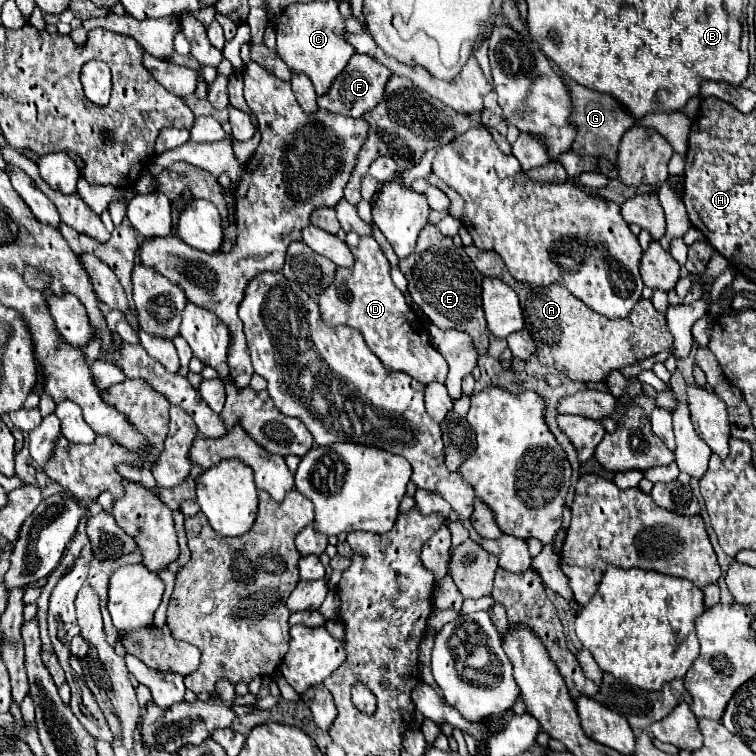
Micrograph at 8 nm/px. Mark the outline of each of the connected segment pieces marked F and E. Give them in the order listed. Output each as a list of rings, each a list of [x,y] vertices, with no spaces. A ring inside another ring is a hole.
[[[353,54],[349,64],[345,66],[345,72],[341,72],[341,76],[337,76],[331,90],[325,96],[317,98],[317,104],[321,110],[359,118],[383,100],[383,88],[385,88],[389,76],[391,76],[389,68],[385,68],[383,64],[377,64],[377,60],[373,60],[369,54]]]
[[[427,224],[420,232],[415,252],[409,254],[407,258],[399,260],[399,268],[407,278],[407,288],[415,304],[421,306],[423,314],[435,324],[439,330],[461,330],[467,332],[473,340],[473,346],[477,348],[479,356],[487,354],[489,348],[489,330],[487,322],[483,316],[483,304],[481,304],[481,284],[483,284],[483,274],[475,268],[471,258],[465,254],[461,246],[455,246],[451,238],[443,236],[433,224]]]

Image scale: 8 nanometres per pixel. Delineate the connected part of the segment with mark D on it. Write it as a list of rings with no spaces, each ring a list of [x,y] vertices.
[[[347,234],[347,246],[355,256],[353,268],[339,268],[335,272],[333,284],[321,292],[317,304],[321,320],[329,326],[351,326],[359,330],[381,364],[391,372],[405,372],[421,384],[433,380],[443,382],[447,376],[445,358],[433,348],[427,328],[421,324],[417,314],[407,306],[405,296],[395,288],[389,276],[389,262],[381,252],[379,244],[371,236]]]

